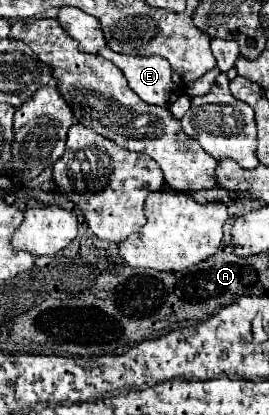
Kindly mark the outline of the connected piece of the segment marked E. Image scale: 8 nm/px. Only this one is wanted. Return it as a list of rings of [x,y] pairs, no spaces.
[[[107,46],[99,50],[99,56],[113,62],[125,74],[129,88],[141,100],[169,108],[179,98],[179,90],[175,90],[171,80],[171,66],[165,62],[165,58],[117,54]]]

